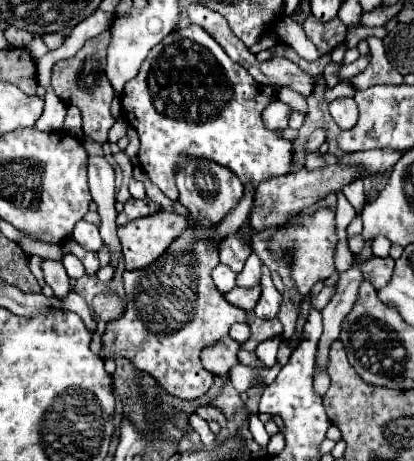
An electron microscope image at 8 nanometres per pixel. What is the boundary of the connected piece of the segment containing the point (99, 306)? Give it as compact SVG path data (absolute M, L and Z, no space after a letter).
M105 292L105 294L99 294L93 298L93 310L97 312L99 320L97 320L97 330L95 330L95 336L93 336L93 344L91 344L91 350L95 354L99 354L101 350L101 334L105 332L105 324L109 320L115 320L121 316L123 312L123 306L121 306L121 300L119 296L115 296L113 292Z

